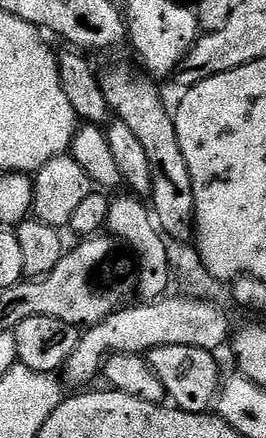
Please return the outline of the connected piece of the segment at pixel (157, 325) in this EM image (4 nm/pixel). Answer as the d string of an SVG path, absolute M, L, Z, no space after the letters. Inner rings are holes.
M165 296L155 300L137 301L137 306L133 304L125 305L123 308L115 310L106 320L102 320L97 326L87 327L80 335L78 348L70 356L70 360L62 371L62 378L69 387L84 388L87 382L92 382L102 370L102 363L109 354L138 354L147 355L149 350L154 348L166 348L170 344L186 344L186 348L202 348L203 350L219 351L219 346L229 341L230 330L228 332L228 314L224 310L219 310L217 303L212 300L205 300L197 296L185 296L186 298L172 298Z

